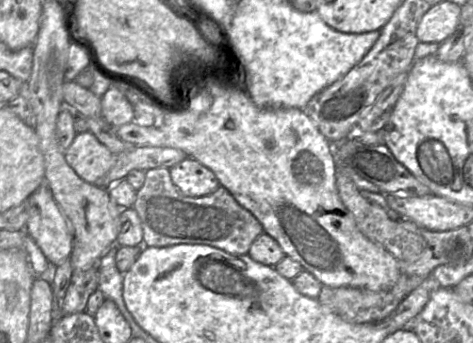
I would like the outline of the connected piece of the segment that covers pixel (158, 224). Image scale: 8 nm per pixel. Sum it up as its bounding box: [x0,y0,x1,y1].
[132,167,264,255]

